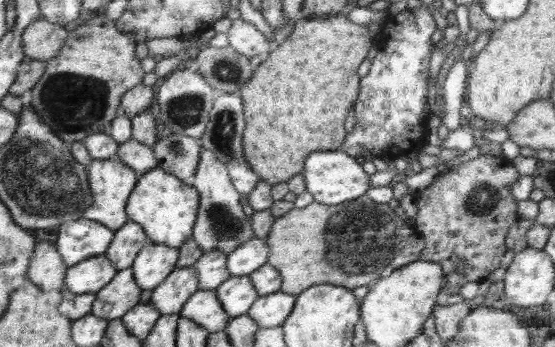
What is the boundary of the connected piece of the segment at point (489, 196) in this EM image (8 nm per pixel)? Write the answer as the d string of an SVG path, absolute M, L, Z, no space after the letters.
M487 153L469 160L437 177L433 183L423 188L416 195L417 217L415 230L425 240L425 250L421 252L421 261L436 262L443 267L446 284L443 286L440 304L450 305L464 300L457 295L459 288L467 282L480 281L500 267L507 254L505 238L509 227L520 221L519 200L511 194L511 185L519 179L513 164L507 164L503 156L497 157Z

